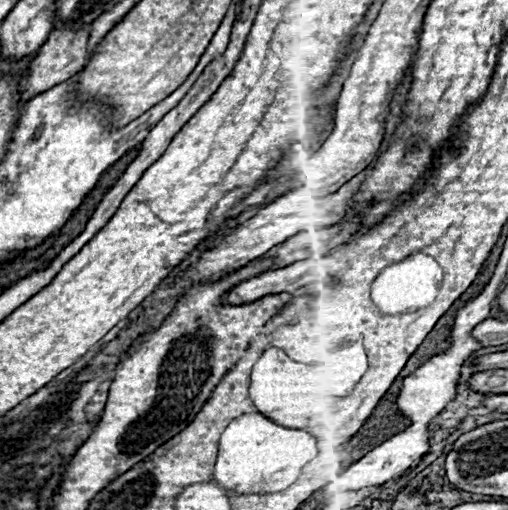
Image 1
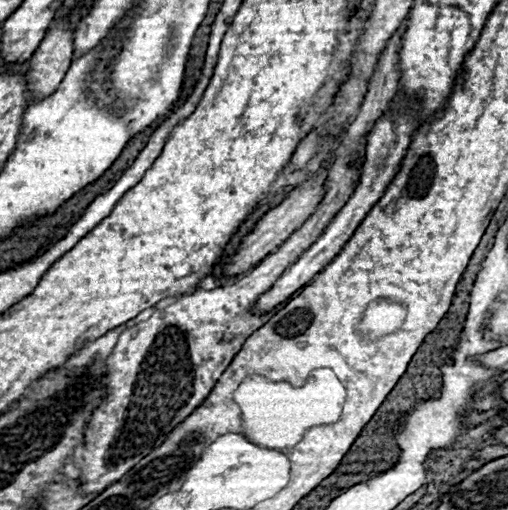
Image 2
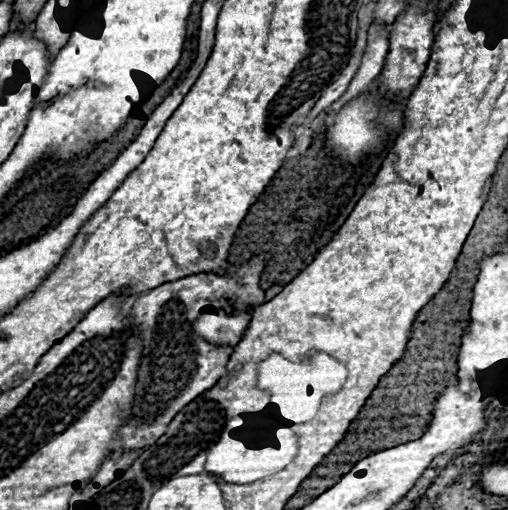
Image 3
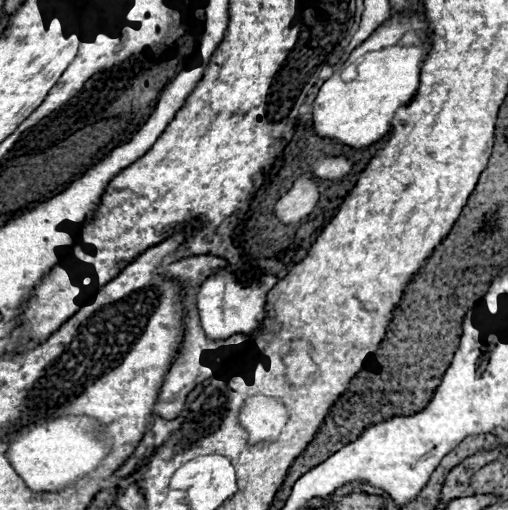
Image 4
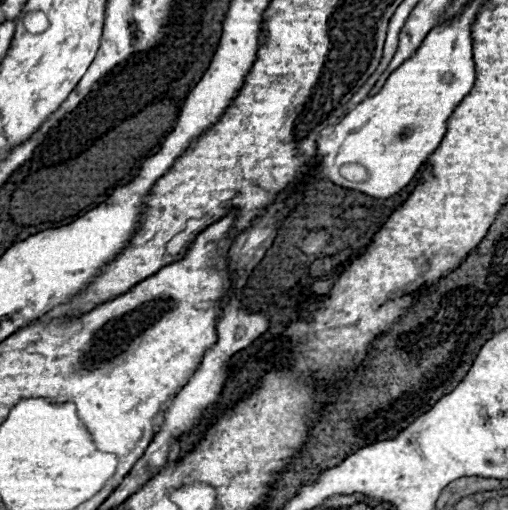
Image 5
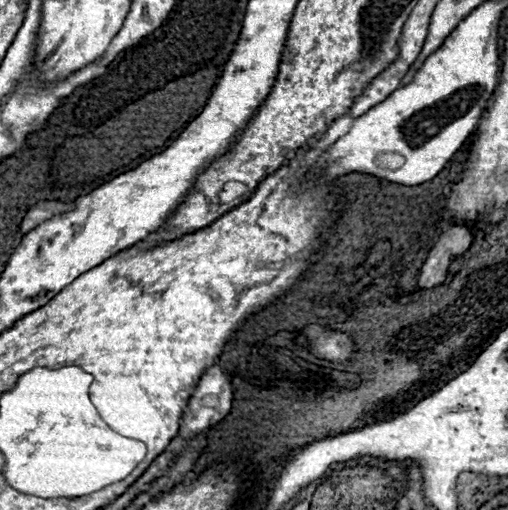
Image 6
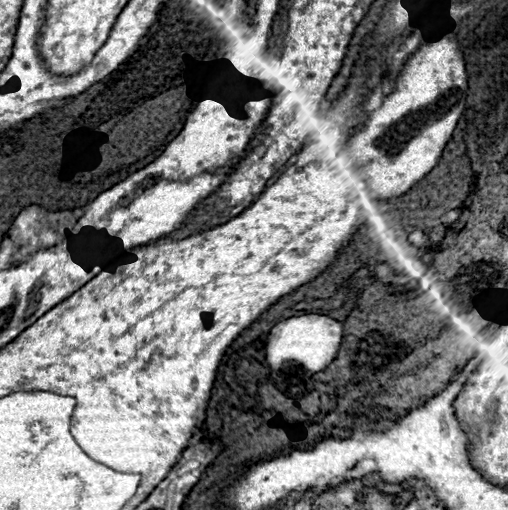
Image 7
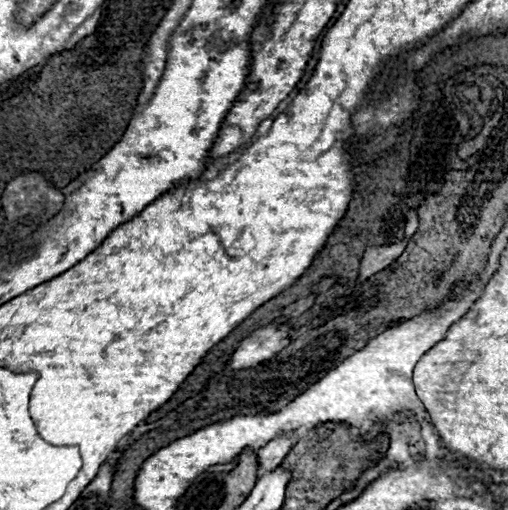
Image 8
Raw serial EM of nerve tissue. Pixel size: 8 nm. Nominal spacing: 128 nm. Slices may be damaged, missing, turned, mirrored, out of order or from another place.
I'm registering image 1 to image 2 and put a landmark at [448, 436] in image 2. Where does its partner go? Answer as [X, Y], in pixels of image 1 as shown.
[467, 396]

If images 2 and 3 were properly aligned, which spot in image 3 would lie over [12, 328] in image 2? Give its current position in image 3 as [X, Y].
[17, 312]

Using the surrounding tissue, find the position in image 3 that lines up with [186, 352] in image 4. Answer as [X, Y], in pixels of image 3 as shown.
[172, 372]

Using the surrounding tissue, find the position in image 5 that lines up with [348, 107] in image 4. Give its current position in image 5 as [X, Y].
[371, 145]

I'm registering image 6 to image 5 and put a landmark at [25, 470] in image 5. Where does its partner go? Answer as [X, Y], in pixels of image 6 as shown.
[41, 441]

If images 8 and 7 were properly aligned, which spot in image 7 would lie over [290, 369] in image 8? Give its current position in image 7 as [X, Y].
[324, 380]

